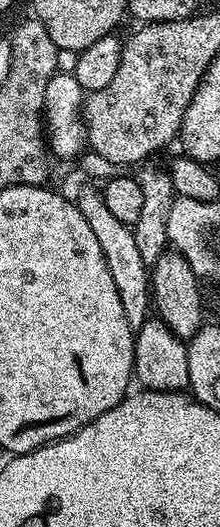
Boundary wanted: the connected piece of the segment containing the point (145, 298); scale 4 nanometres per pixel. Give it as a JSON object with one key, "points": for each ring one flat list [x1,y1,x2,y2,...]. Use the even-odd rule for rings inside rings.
{"points":[[83,188,78,196,77,207,88,219,88,227,92,227,92,235,100,242,100,251,104,251,104,263,108,263,108,272,112,274,112,283,116,283,116,291,120,291,120,303,124,307,124,315,128,315,131,329,137,331,152,313,152,292,150,287,151,270,144,263,140,251,136,248,134,230,129,225,120,223,104,205,104,199,97,188]]}

